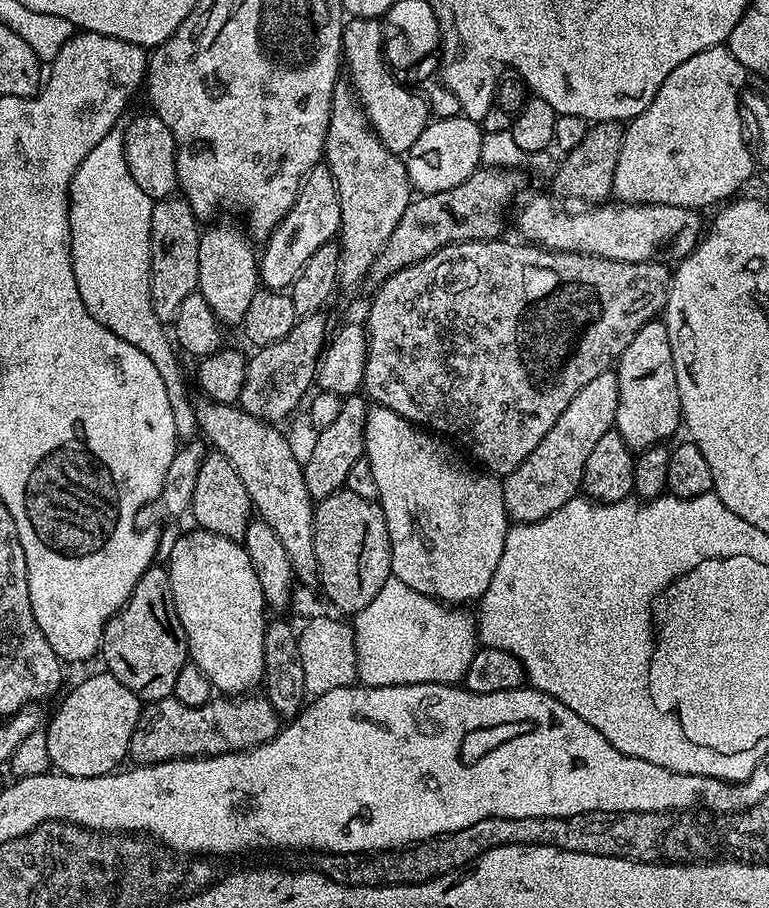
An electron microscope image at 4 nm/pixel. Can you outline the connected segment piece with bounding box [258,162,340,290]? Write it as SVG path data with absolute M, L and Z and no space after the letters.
M321 162L308 171L294 206L290 206L286 218L274 229L272 235L263 241L262 251L258 256L260 284L265 288L277 290L291 289L294 278L300 273L302 266L310 262L310 254L314 254L318 246L333 243L339 230L338 190L327 164Z

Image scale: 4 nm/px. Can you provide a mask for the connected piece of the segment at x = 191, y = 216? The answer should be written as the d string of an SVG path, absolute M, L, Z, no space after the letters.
M173 194L153 203L150 230L152 231L150 302L161 324L168 326L175 321L178 306L182 306L182 302L190 298L192 292L197 291L198 242L202 228L194 210L183 195Z

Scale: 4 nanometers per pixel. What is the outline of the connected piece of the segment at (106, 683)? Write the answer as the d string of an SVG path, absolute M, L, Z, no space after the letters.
M107 670L86 677L47 721L46 745L51 767L74 778L111 776L128 756L130 738L140 725L141 711L141 700Z

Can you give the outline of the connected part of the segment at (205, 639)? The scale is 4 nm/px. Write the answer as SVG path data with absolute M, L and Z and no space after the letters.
M191 530L185 536L180 536L172 544L172 557L166 561L168 577L170 578L170 590L174 594L174 606L178 618L182 622L182 630L188 639L188 655L191 663L198 666L210 678L213 689L225 697L243 696L261 687L264 678L264 625L266 623L266 605L262 598L262 586L258 586L258 574L254 574L254 566L250 566L250 558L246 554L243 543L231 540L220 534L206 532L203 530Z

